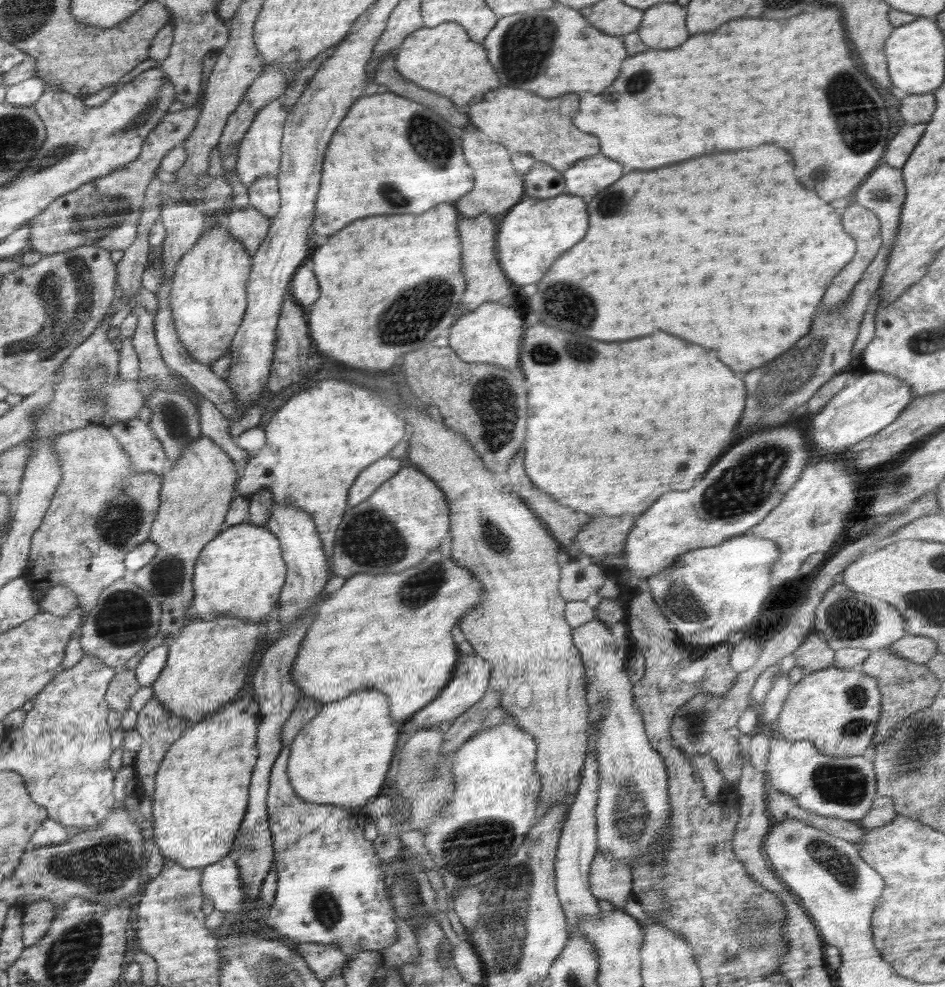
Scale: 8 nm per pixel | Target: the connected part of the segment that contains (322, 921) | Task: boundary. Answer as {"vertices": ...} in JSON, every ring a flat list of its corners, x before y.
{"vertices":[[284,746,282,752,279,754,279,758,276,760,272,770,271,770,271,784,270,784,270,790,267,794,267,813,270,815,270,823,271,823,271,831,272,831,272,838,274,839,274,860,276,865,276,876,278,878,277,884,277,891,275,894,275,899,272,901,272,908,271,909,264,909,261,907,261,902,259,902,259,905,256,906,254,909,248,909,250,910,249,916,252,918,260,919,260,922,264,923,264,926,268,926,268,928,272,928,276,934,280,934,280,936,286,936,286,938,289,938,292,940,292,942,296,943,307,943,307,942,315,942,316,944,337,944,337,947,343,951,346,956,355,956,357,952,360,952,361,950,376,950,379,952,382,952,384,948,389,948,396,942,396,922,394,922,394,906,390,906,388,904,388,908,386,908,386,896,390,896,389,894,386,894,386,882,384,882,384,878,386,877,385,874,382,874,382,862,380,862,380,858,376,856,376,852,374,852,374,846,368,842,368,840,364,840,364,824,366,824,366,818,364,818,364,814,362,814,363,807,360,806,334,806,332,804,316,804,314,802,306,802,302,798,299,797,298,794,295,794,294,787,292,783,290,782,289,774,287,773,287,764,289,759,289,746]]}

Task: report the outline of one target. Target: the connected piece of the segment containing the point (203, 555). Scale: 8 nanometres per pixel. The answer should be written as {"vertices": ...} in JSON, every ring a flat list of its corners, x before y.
{"vertices":[[244,522,224,528,219,537,204,545,196,562,194,615,201,620,220,616,254,623,262,620,280,600,287,577,280,547,277,535,266,527]]}

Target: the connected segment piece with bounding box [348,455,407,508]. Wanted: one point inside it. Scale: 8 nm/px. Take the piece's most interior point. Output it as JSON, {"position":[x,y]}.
{"position":[370,479]}

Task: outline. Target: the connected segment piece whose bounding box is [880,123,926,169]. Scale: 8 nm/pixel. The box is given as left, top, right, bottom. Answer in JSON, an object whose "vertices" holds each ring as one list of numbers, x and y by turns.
{"vertices":[[926,123,905,125,891,140,886,147,880,164,884,163,900,169,908,161,911,152,926,130]]}

